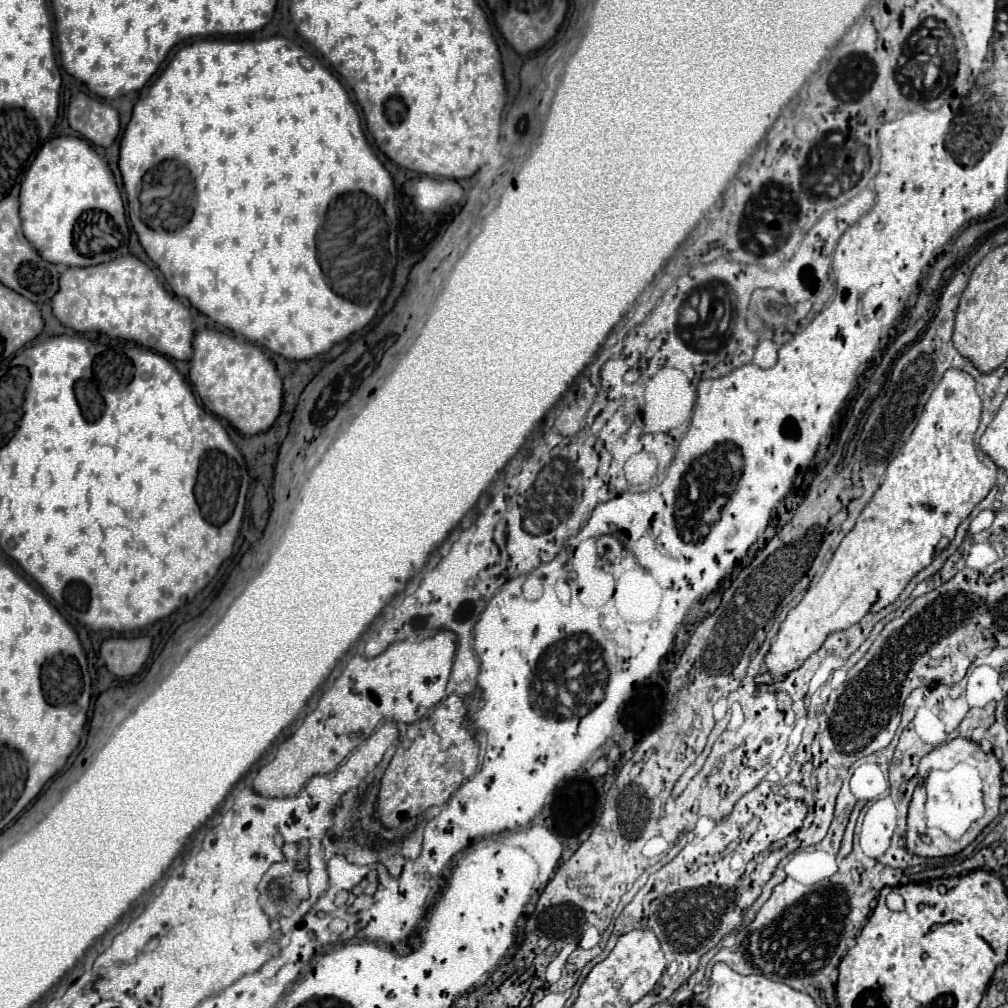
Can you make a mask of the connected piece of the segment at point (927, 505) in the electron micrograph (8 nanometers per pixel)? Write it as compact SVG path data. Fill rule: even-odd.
M958 368L946 370L944 378L932 392L930 400L926 402L914 432L900 448L896 458L888 464L884 482L860 512L856 526L844 536L832 560L828 562L824 574L808 588L800 604L788 612L766 656L768 670L756 678L758 682L770 684L776 678L786 676L788 672L796 670L812 652L816 652L824 644L828 634L860 622L862 616L866 616L866 612L878 612L888 604L892 604L906 588L910 578L932 562L938 540L942 536L952 540L960 522L974 510L978 502L986 498L986 494L996 484L996 468L988 468L978 458L974 444L980 414L982 414L982 400L976 392L976 380L964 370Z

